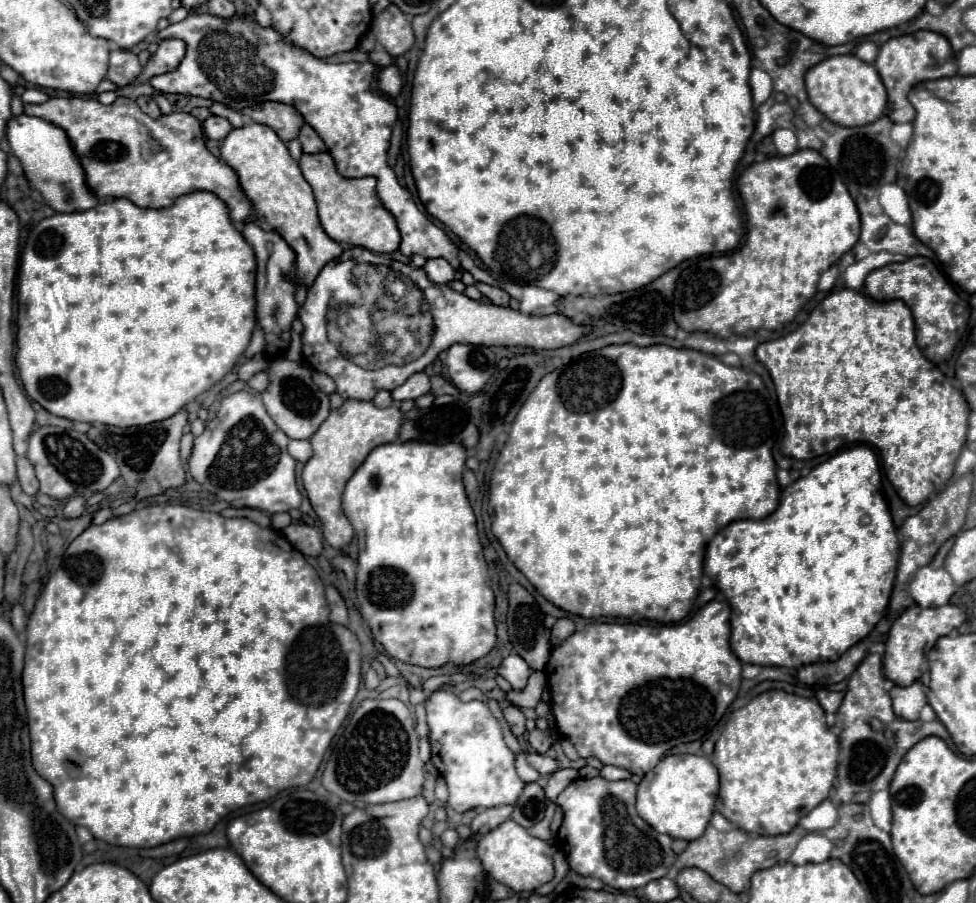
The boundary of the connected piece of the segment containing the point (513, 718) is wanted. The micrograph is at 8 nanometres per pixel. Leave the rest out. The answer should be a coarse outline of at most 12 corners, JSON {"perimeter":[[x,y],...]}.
{"perimeter":[[515,704],[503,708],[515,736],[525,732],[525,716]]}

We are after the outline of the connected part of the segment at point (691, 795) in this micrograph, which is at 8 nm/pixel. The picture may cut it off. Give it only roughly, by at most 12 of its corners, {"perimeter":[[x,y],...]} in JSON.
{"perimeter":[[665,756],[637,788],[657,832],[697,840],[719,774],[707,756]]}

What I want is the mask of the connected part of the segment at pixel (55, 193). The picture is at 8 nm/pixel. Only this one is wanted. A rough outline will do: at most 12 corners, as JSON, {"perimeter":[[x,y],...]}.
{"perimeter":[[21,114],[7,142],[55,212],[97,206],[61,126]]}

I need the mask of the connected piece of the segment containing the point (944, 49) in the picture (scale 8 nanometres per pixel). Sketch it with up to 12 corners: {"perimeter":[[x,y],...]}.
{"perimeter":[[931,30],[887,40],[875,60],[887,116],[913,122],[915,84],[957,74],[949,40]]}

